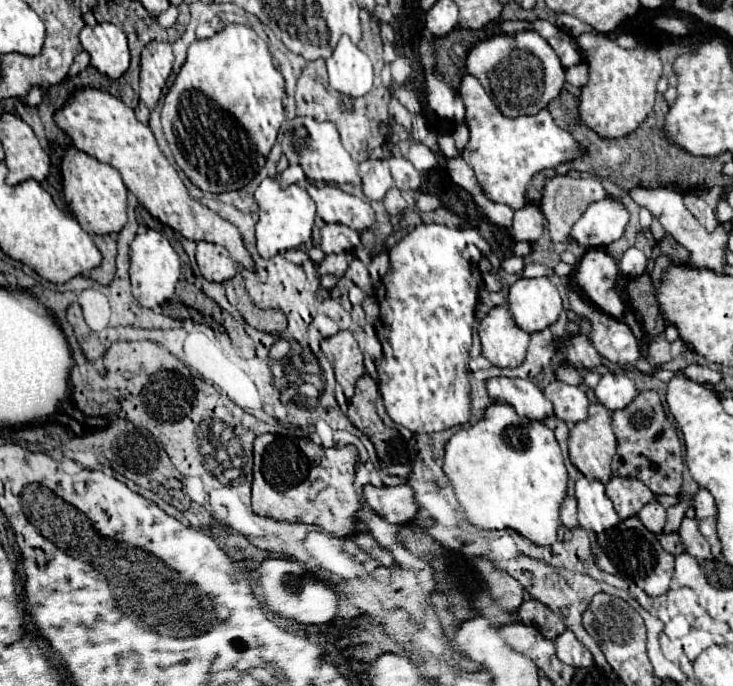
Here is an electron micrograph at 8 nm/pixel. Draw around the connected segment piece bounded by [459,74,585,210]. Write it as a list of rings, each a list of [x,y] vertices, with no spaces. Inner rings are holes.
[[[465,76],[459,88],[459,94],[467,108],[467,126],[471,138],[463,150],[463,158],[473,168],[485,196],[491,202],[507,204],[513,210],[525,206],[525,188],[537,172],[557,168],[569,160],[577,160],[585,154],[585,148],[573,138],[571,132],[559,128],[547,110],[541,110],[535,116],[523,116],[517,120],[499,116],[489,94],[483,90],[477,78]]]

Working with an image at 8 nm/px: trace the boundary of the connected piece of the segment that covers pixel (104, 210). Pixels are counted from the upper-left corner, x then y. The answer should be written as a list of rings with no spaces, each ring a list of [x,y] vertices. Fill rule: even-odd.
[[[69,148],[61,162],[61,174],[65,200],[87,234],[119,234],[123,230],[127,224],[127,188],[115,168],[77,148]]]

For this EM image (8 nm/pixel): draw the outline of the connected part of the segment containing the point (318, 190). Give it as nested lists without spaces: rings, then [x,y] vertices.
[[[309,184],[309,196],[317,204],[317,214],[329,224],[343,224],[363,234],[375,226],[375,210],[369,202],[363,202],[337,186],[327,184]]]

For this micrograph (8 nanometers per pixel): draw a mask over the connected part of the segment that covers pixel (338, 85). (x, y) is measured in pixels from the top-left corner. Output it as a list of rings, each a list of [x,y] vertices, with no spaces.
[[[343,36],[327,60],[329,86],[351,98],[365,96],[373,88],[373,66],[367,54],[363,54],[347,36]]]

